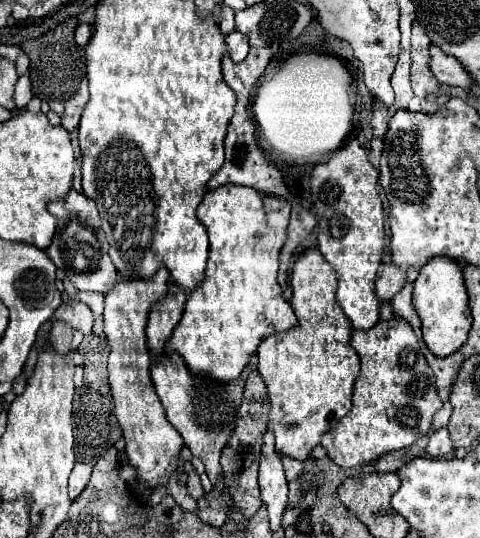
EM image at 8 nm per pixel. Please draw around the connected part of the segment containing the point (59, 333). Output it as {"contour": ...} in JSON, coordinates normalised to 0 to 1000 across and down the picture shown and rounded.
{"contour":[[[115,595],[110,610],[106,610],[110,647],[119,647],[119,654],[127,654],[127,658],[144,658],[148,654],[148,632],[152,632],[152,610],[127,595]]]}

